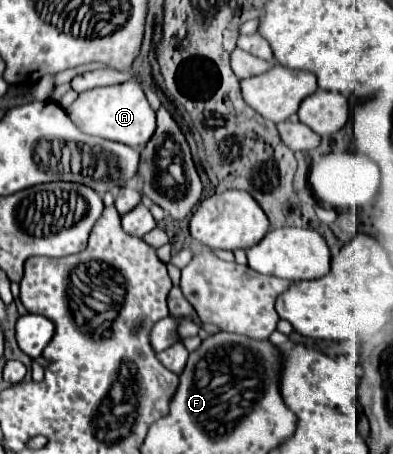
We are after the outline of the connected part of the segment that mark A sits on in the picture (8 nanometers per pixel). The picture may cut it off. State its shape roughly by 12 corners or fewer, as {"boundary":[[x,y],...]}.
{"boundary":[[140,82],[92,88],[66,110],[90,136],[144,146],[156,112]]}

